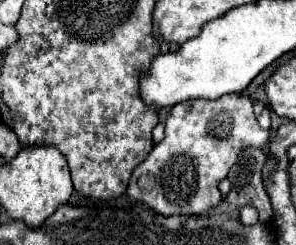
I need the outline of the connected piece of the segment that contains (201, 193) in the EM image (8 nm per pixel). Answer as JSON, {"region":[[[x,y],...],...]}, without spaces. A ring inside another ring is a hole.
{"region":[[[243,94],[235,96],[221,96],[219,100],[187,100],[173,106],[173,110],[167,116],[165,122],[165,138],[159,142],[147,160],[135,168],[129,180],[127,196],[133,204],[145,204],[149,208],[155,208],[161,216],[171,214],[185,214],[185,216],[203,216],[213,210],[219,200],[221,192],[217,184],[227,178],[229,168],[239,160],[239,152],[247,148],[265,148],[269,144],[271,132],[263,130],[257,124],[257,118],[253,114],[251,100]]]}

